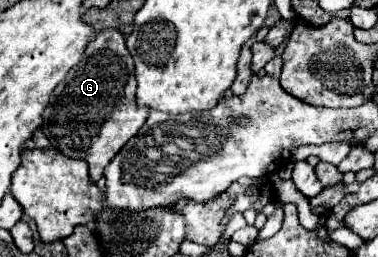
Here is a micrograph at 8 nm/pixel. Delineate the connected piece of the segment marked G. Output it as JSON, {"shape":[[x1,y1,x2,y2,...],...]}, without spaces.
{"shape":[[117,29,99,31,85,47,85,57,67,73,61,89,53,91,43,113,45,125,41,131,51,141,51,147,67,157,87,161,93,183,101,179,105,165,109,165,125,141,129,141,149,117,149,109,137,107,135,103,137,81,133,69,125,37]]}

